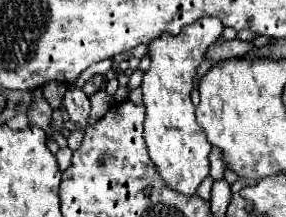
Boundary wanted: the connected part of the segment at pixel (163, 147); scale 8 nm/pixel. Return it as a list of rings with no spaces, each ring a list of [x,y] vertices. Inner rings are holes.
[[[199,18],[193,24],[185,26],[177,36],[173,34],[161,34],[159,38],[153,38],[149,42],[149,52],[147,56],[151,58],[151,66],[149,70],[143,74],[143,104],[147,108],[145,112],[145,144],[149,148],[149,156],[153,160],[153,164],[157,166],[161,178],[167,182],[167,186],[171,186],[173,190],[181,192],[181,194],[195,194],[197,186],[201,184],[201,180],[209,174],[209,152],[211,152],[211,144],[207,142],[207,136],[203,132],[203,128],[197,124],[195,120],[195,106],[189,98],[189,92],[193,90],[193,76],[197,66],[203,62],[203,56],[209,48],[209,44],[217,42],[221,32],[223,32],[223,24],[219,18]]]

